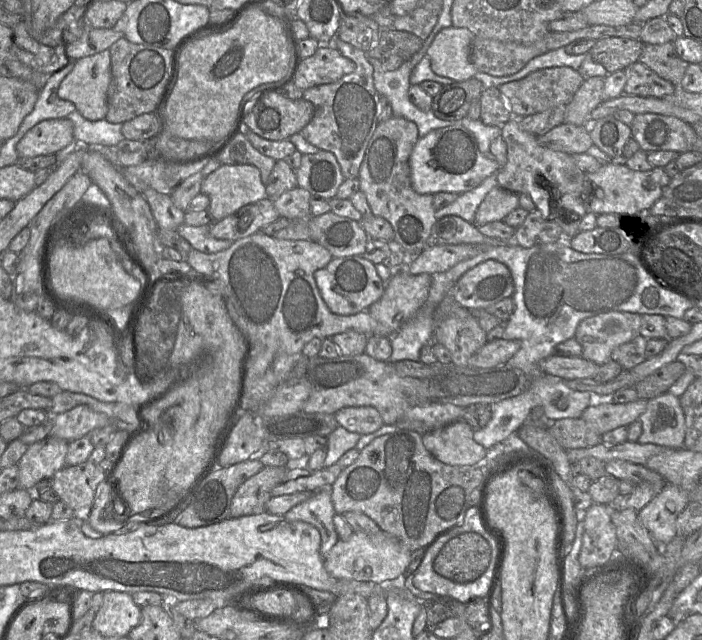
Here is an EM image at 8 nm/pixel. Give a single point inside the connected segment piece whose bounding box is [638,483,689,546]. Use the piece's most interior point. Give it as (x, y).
(658, 517)

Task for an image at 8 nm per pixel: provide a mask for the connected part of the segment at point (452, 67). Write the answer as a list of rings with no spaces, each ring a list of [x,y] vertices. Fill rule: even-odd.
[[[451,26],[442,29],[426,52],[433,72],[456,82],[473,78],[477,72],[471,62],[471,47],[475,37],[467,28]]]

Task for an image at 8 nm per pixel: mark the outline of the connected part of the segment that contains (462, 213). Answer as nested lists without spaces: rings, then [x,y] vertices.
[[[492,174],[477,187],[460,194],[453,203],[436,210],[434,213],[436,219],[454,215],[472,223],[479,205],[486,195],[496,186],[498,186],[496,174]]]

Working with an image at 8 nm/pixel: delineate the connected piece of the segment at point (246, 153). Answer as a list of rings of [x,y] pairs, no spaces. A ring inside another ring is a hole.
[[[239,133],[217,157],[223,164],[251,164],[261,173],[261,181],[268,183],[276,160],[260,153],[253,147],[245,134]]]

